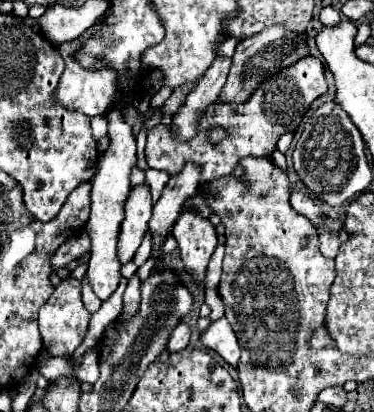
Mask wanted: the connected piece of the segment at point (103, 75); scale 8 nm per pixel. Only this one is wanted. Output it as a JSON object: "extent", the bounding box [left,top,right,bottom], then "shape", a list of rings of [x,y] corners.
{"extent":[55,24,119,118],"shape":[[[95,24],[91,30],[87,30],[79,40],[67,42],[67,44],[61,44],[61,46],[59,46],[59,52],[61,52],[63,60],[65,60],[65,72],[63,72],[63,76],[61,76],[61,82],[59,82],[59,88],[57,88],[57,94],[55,94],[55,96],[57,96],[57,100],[59,100],[63,106],[67,106],[69,110],[83,112],[83,114],[87,114],[89,118],[104,115],[107,110],[109,110],[111,102],[119,95],[117,90],[117,76],[115,76],[113,70],[101,68],[101,70],[97,70],[97,72],[89,72],[89,70],[81,68],[81,66],[75,62],[75,58],[73,58],[73,52],[81,46],[81,42],[87,40],[87,38],[89,38],[93,32],[97,32],[97,30],[99,30],[99,24]]]}

